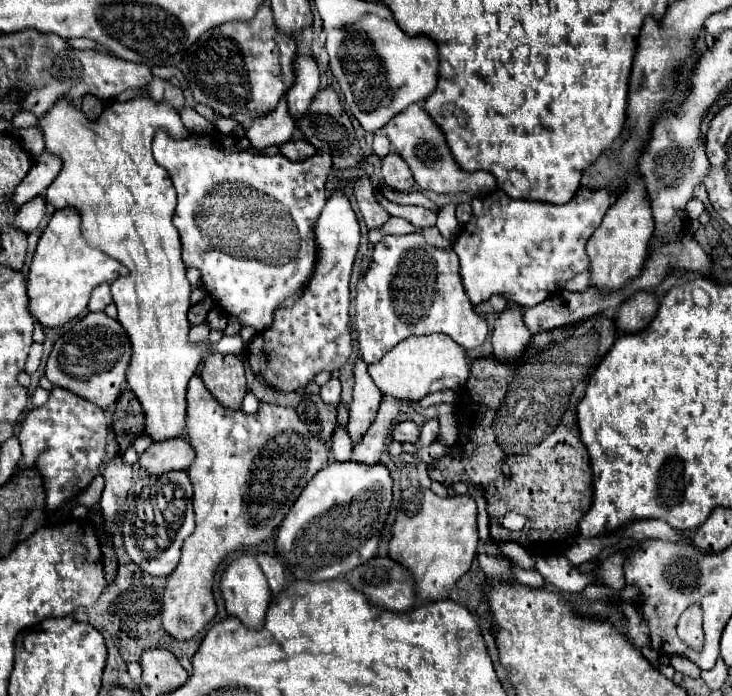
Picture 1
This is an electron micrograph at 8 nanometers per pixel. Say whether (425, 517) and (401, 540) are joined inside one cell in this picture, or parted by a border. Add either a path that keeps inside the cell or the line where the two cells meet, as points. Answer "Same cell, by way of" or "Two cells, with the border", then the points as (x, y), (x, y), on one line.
Same cell, by way of (410, 528)

